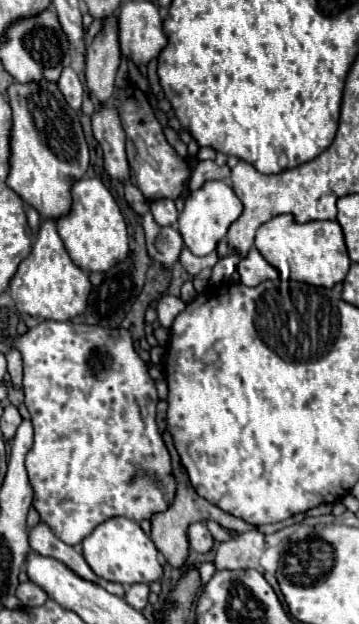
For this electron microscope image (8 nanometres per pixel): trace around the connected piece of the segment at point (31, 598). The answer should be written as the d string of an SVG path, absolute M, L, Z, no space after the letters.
M27 581L27 583L19 585L17 597L23 603L23 607L39 607L39 605L43 605L47 601L49 595L39 585L35 585L33 581Z

